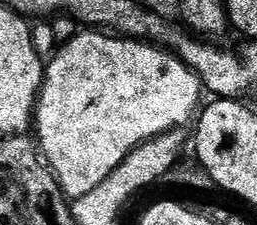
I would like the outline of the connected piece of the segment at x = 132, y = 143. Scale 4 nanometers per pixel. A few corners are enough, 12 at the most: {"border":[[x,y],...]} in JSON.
{"border":[[79,31],[33,133],[68,199],[200,108],[166,47]]}

